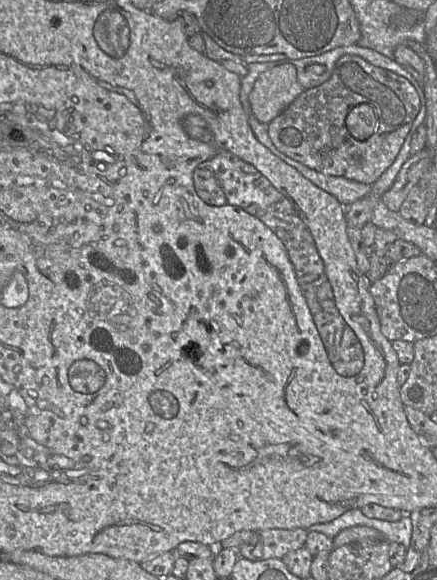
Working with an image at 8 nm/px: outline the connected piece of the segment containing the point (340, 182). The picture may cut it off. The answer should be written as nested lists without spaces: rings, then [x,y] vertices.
[[[283,154],[282,161],[294,167],[305,178],[320,189],[336,197],[344,206],[371,193],[371,185],[353,181],[340,176],[332,176],[315,171]]]

